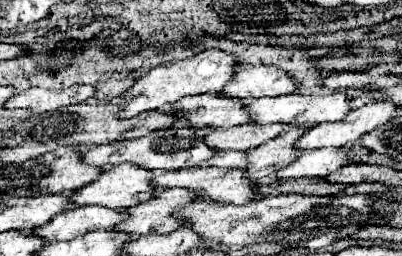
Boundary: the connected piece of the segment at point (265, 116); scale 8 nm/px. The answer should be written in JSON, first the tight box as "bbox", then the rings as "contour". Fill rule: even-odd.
{"bbox":[246,92,350,128],"contour":[[[344,92],[328,94],[328,96],[300,96],[300,94],[286,94],[278,98],[258,98],[258,100],[246,100],[246,112],[250,116],[250,122],[254,124],[292,124],[296,128],[310,128],[318,126],[322,122],[338,122],[342,120],[350,108],[348,108],[348,96]]]}

